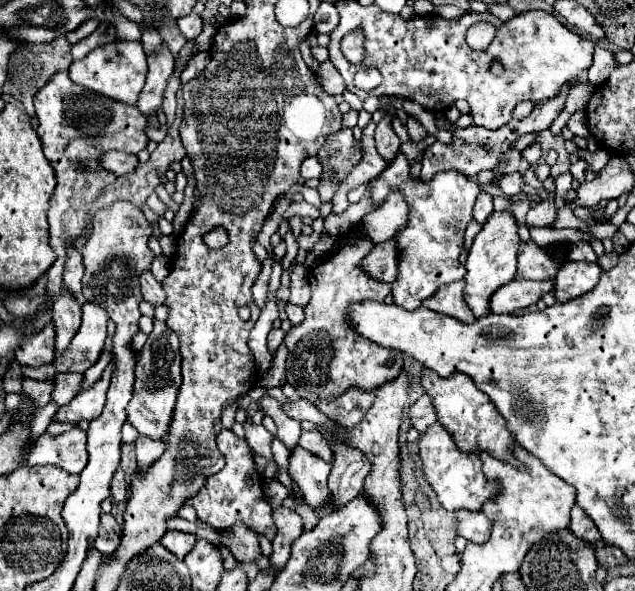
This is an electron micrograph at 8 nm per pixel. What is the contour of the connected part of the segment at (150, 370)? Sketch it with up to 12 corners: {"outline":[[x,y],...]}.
{"outline":[[154,321],[126,419],[164,439],[180,375],[178,337]]}

